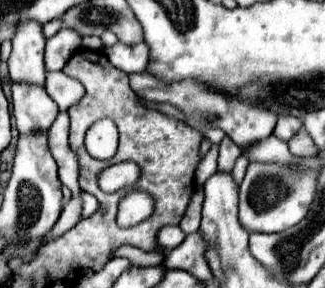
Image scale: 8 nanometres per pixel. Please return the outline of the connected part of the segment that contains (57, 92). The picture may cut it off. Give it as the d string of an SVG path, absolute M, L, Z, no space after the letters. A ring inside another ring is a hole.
M49 72L45 80L45 90L55 100L61 112L77 104L85 93L83 85L78 80L63 72Z

